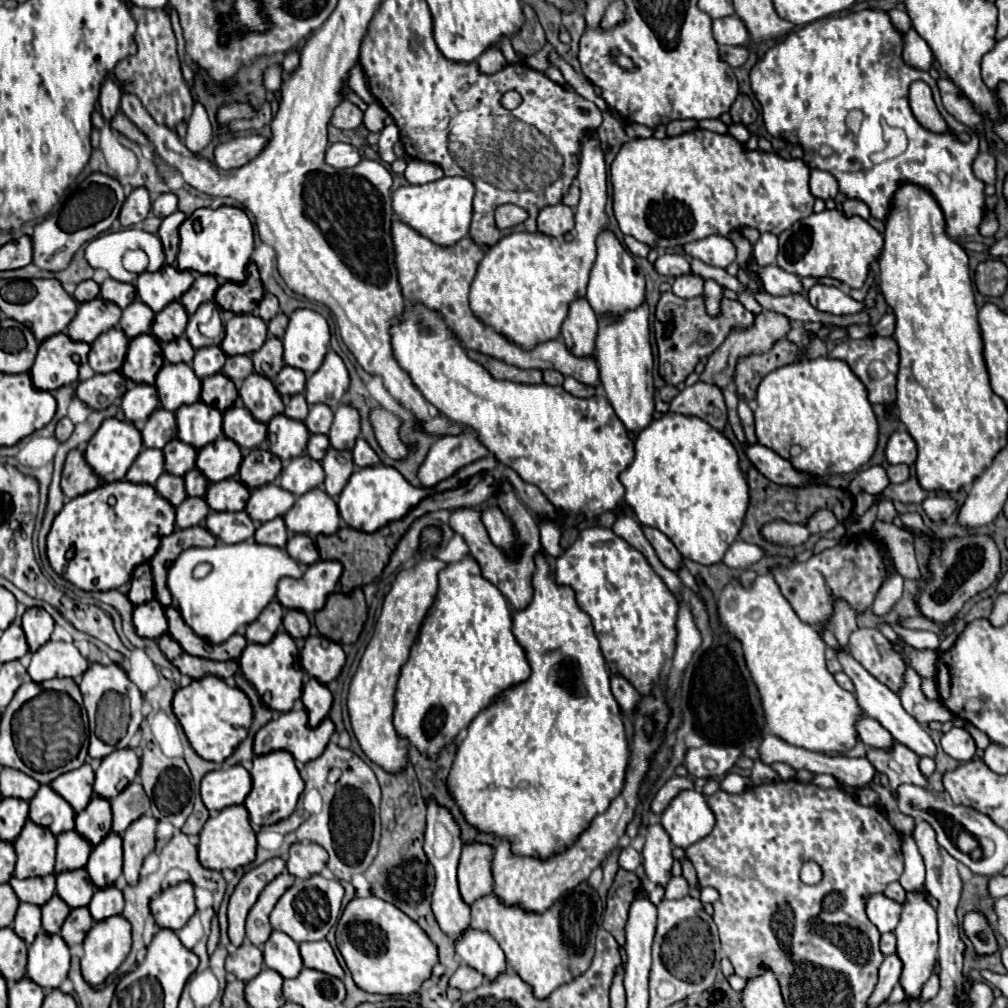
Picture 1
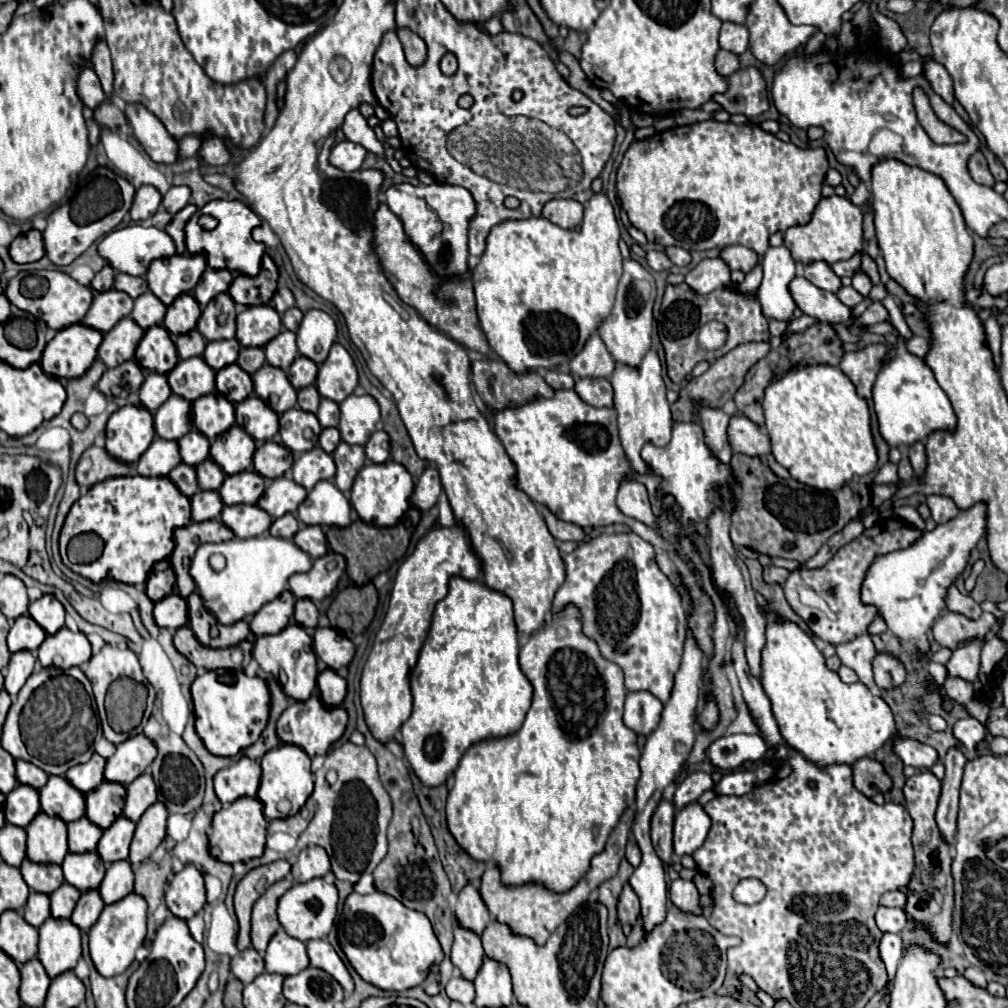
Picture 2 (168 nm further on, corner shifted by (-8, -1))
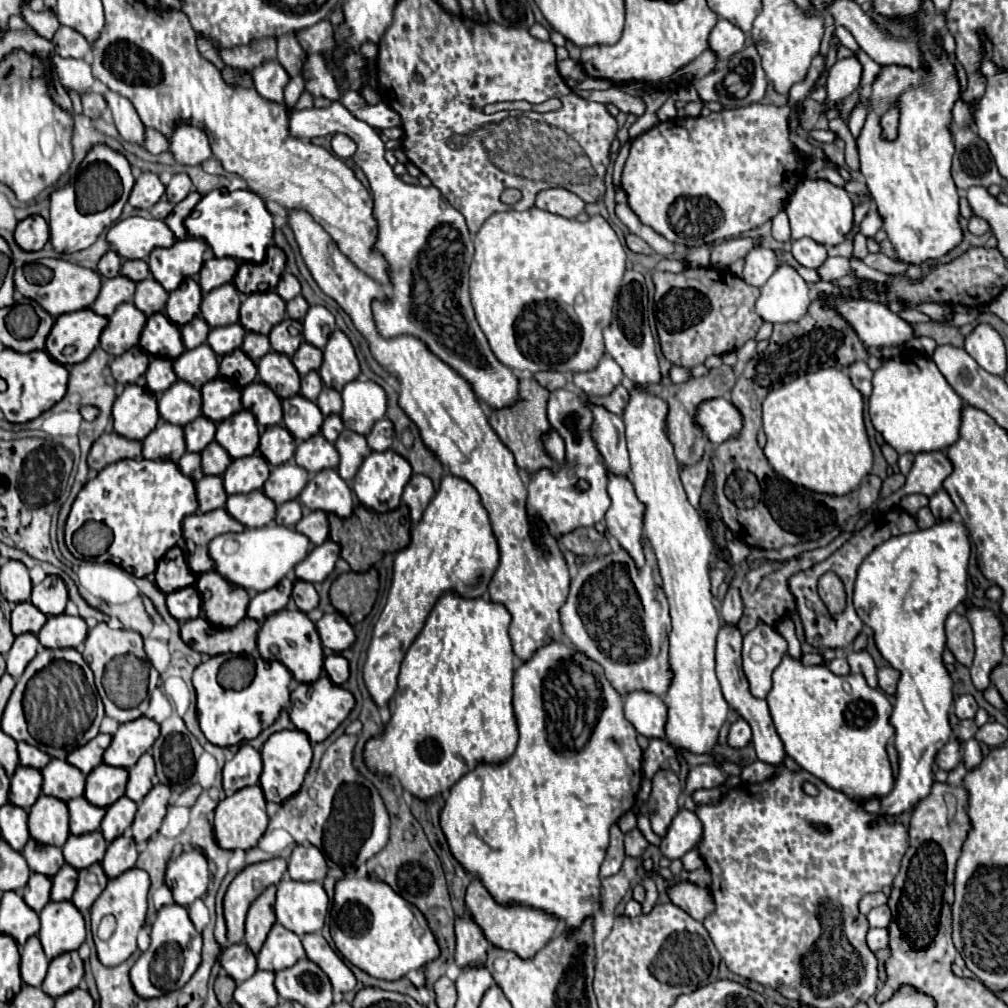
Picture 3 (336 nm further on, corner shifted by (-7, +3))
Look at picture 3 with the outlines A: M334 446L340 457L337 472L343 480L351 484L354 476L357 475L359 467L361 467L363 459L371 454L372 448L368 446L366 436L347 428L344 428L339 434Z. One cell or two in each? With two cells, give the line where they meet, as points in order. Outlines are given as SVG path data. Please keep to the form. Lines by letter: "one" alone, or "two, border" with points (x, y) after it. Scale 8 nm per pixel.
A: one

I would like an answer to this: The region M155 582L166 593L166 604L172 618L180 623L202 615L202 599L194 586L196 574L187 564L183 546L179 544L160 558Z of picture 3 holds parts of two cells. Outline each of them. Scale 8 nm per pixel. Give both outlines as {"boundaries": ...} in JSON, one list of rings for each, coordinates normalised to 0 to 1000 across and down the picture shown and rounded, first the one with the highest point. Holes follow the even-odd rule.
{"boundaries":[[[[180,540],[170,544],[159,554],[153,569],[155,580],[165,589],[192,580],[195,572],[186,560]]],[[[192,580],[166,589],[165,599],[170,612],[175,613],[179,618],[201,611],[200,594]]]]}

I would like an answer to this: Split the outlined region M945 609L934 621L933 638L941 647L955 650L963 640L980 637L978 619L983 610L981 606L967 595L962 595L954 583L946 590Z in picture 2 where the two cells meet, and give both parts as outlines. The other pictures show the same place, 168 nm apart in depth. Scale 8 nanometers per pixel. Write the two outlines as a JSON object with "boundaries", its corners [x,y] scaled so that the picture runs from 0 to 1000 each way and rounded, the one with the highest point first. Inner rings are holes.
{"boundaries":[[[[946,578],[938,585],[937,595],[938,604],[955,609],[962,616],[970,616],[975,608],[973,601],[959,590],[954,590]]],[[[936,604],[934,611],[927,616],[925,630],[934,642],[945,646],[955,635],[972,632],[972,619],[959,615],[955,609]]]]}

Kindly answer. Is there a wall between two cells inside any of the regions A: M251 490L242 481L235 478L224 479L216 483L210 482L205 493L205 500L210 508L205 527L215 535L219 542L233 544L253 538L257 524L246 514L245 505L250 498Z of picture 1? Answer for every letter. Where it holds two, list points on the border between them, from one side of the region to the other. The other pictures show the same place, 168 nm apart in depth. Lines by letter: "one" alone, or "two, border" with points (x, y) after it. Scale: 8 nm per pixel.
A: two, border (210, 510), (227, 511), (244, 510)

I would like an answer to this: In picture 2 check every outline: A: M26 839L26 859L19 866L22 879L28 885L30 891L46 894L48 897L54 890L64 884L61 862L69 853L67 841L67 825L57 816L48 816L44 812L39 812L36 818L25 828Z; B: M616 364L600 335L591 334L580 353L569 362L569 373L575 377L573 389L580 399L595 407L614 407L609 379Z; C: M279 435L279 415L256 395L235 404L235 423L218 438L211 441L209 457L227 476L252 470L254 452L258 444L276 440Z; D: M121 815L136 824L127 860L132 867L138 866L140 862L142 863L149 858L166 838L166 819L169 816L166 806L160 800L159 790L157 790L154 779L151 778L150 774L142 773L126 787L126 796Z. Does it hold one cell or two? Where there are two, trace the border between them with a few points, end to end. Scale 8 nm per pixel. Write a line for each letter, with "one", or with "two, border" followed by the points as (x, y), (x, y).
A: two, border (26, 859), (35, 863), (57, 864), (60, 866)
B: two, border (575, 377), (605, 377), (608, 379)
C: two, border (235, 423), (247, 433), (257, 444)
D: two, border (160, 800), (156, 801), (135, 823)

